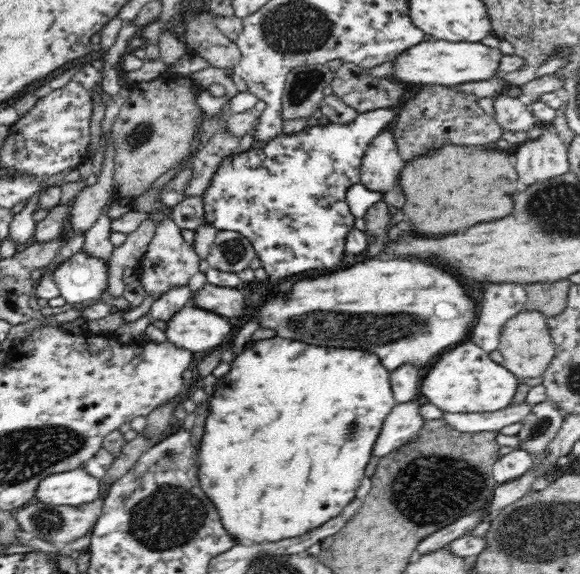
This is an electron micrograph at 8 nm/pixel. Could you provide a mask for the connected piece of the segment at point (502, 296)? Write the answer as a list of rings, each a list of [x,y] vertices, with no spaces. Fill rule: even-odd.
[[[489,284],[484,291],[477,322],[470,329],[469,338],[488,355],[498,350],[499,335],[504,323],[526,309],[527,305],[524,285]]]

